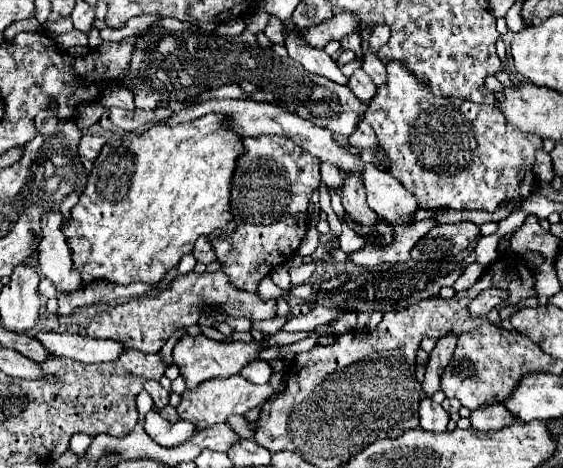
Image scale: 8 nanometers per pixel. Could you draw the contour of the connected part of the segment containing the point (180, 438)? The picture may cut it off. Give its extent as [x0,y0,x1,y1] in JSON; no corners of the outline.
[144,411,196,447]

